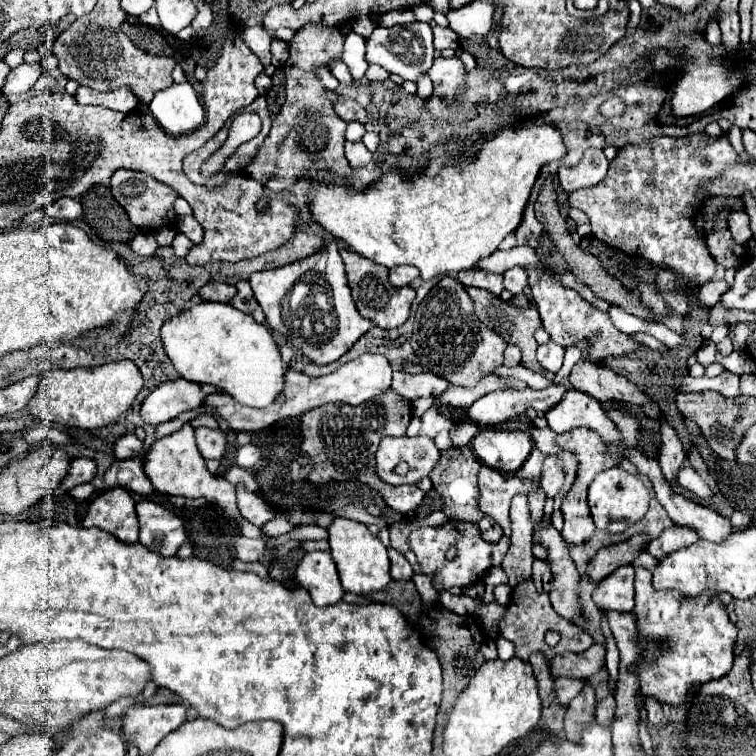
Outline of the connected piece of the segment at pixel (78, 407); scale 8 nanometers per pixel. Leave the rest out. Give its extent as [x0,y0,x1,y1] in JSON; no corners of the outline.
[29,359,143,429]

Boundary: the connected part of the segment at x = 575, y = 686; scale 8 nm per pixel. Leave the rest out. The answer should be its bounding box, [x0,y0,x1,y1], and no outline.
[555,677,583,705]

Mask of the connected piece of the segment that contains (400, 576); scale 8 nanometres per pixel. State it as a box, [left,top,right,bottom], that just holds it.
[389,547,415,581]

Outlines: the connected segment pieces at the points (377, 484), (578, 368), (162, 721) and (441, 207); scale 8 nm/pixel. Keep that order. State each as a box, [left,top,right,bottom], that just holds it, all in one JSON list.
[[301,389,423,513],[569,361,639,405],[123,705,187,755],[307,111,567,281]]

